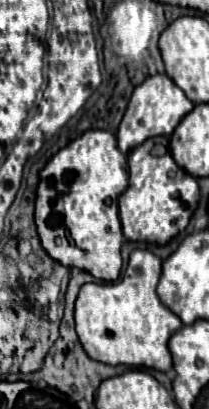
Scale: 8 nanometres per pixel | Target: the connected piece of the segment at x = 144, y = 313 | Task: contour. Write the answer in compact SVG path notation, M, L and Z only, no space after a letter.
M135 249L129 257L129 265L119 283L105 283L105 285L85 283L81 287L79 297L75 301L75 329L85 353L91 359L107 365L135 365L135 367L147 367L157 371L171 369L171 353L167 349L167 341L183 323L173 311L169 311L159 301L155 293L159 275L161 275L161 259L155 257L151 251Z

